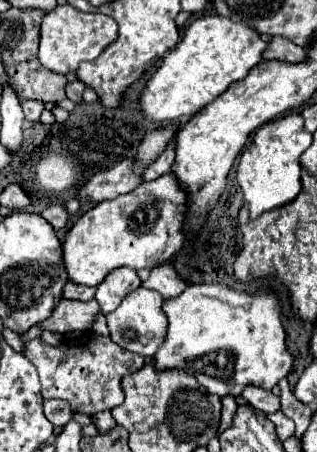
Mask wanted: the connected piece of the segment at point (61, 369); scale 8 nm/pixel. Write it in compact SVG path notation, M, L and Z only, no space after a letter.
M94 331L82 333L80 337L72 339L72 341L62 341L60 345L52 347L48 343L44 343L42 339L32 339L26 341L26 349L24 355L28 355L28 359L32 361L32 365L36 367L38 375L40 375L40 393L44 399L66 399L72 405L72 413L84 413L84 415L94 415L100 413L104 409L114 409L124 401L124 391L122 391L122 377L128 373L134 373L136 369L140 369L146 361L144 357L136 355L136 353L128 353L126 349L122 349L120 345L116 345L110 337L98 335Z

